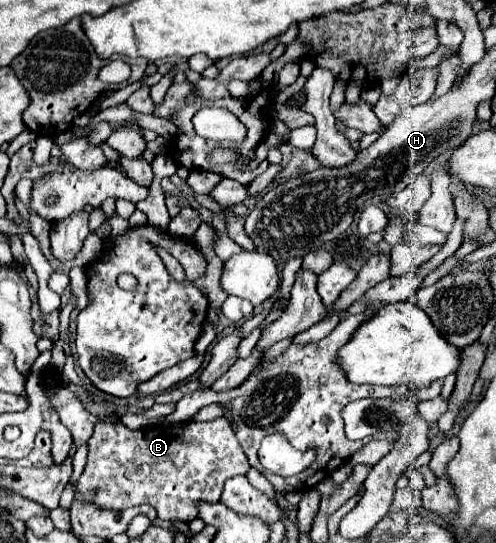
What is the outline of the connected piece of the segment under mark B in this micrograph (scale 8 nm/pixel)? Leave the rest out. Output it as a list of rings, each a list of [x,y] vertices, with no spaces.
[[[213,419],[203,423],[183,423],[183,425],[153,425],[145,429],[131,431],[121,421],[101,423],[87,441],[89,457],[87,465],[75,483],[75,495],[97,505],[99,509],[127,509],[141,503],[149,503],[157,509],[159,519],[165,521],[191,521],[197,517],[195,501],[217,503],[221,499],[223,483],[229,477],[245,475],[249,471],[249,461],[237,441],[233,425],[225,419]]]

